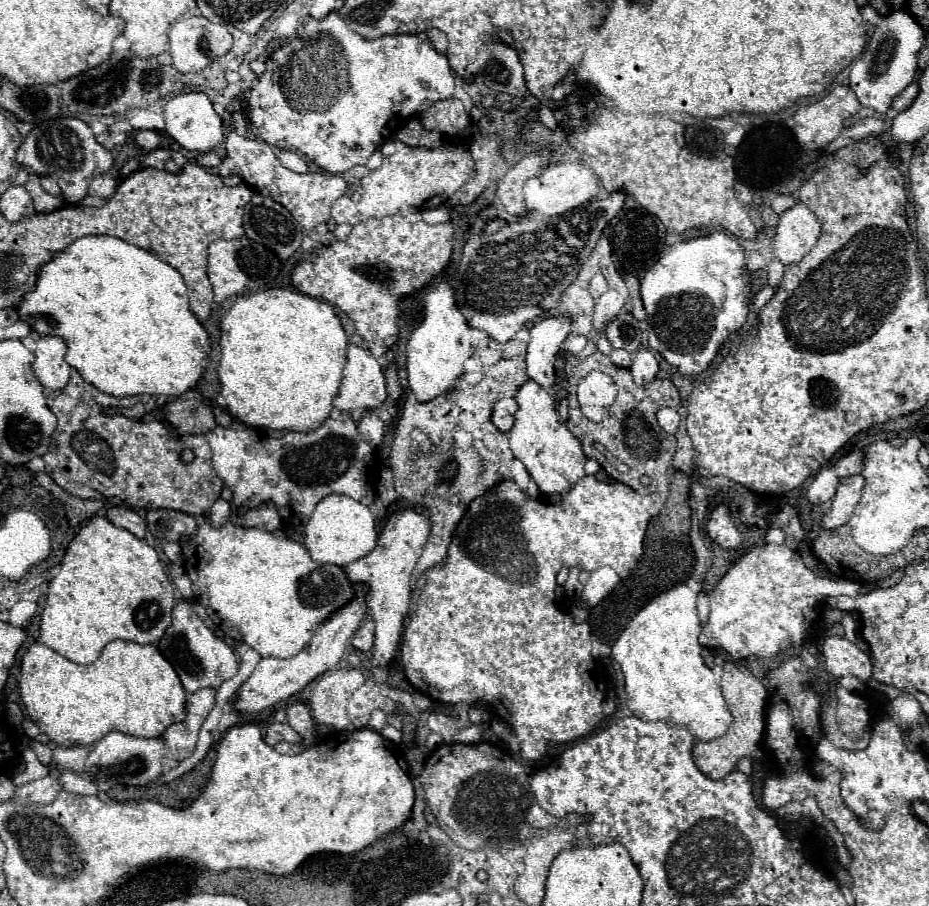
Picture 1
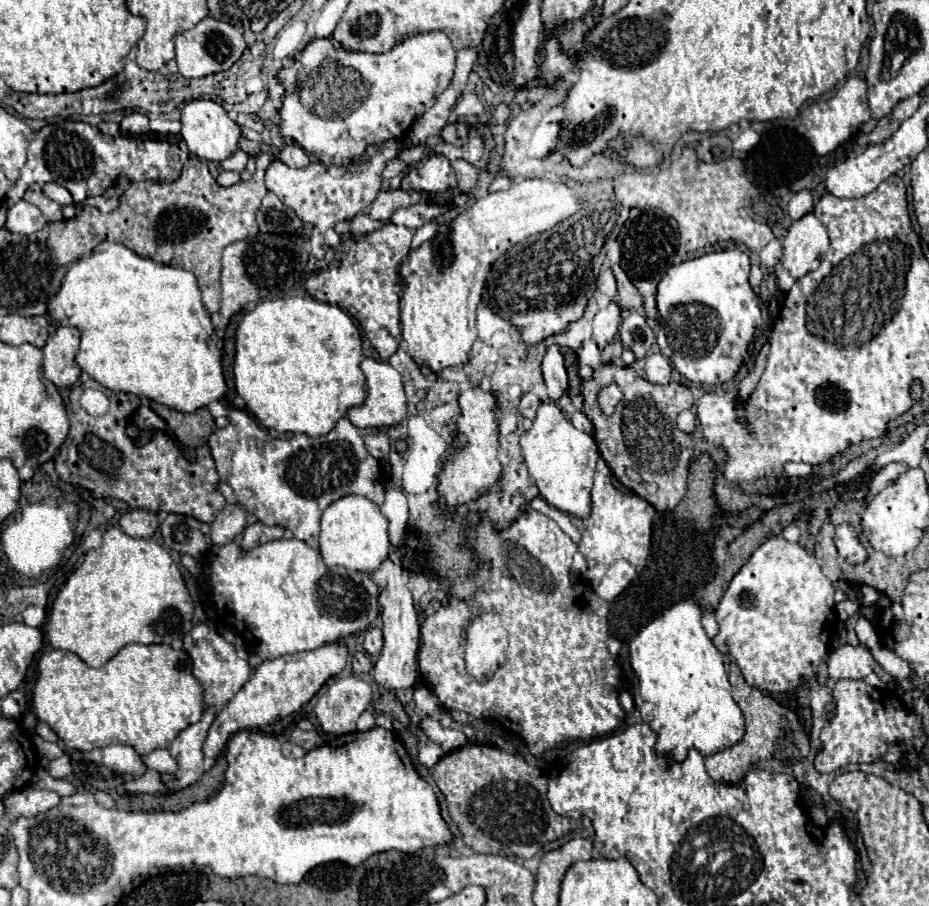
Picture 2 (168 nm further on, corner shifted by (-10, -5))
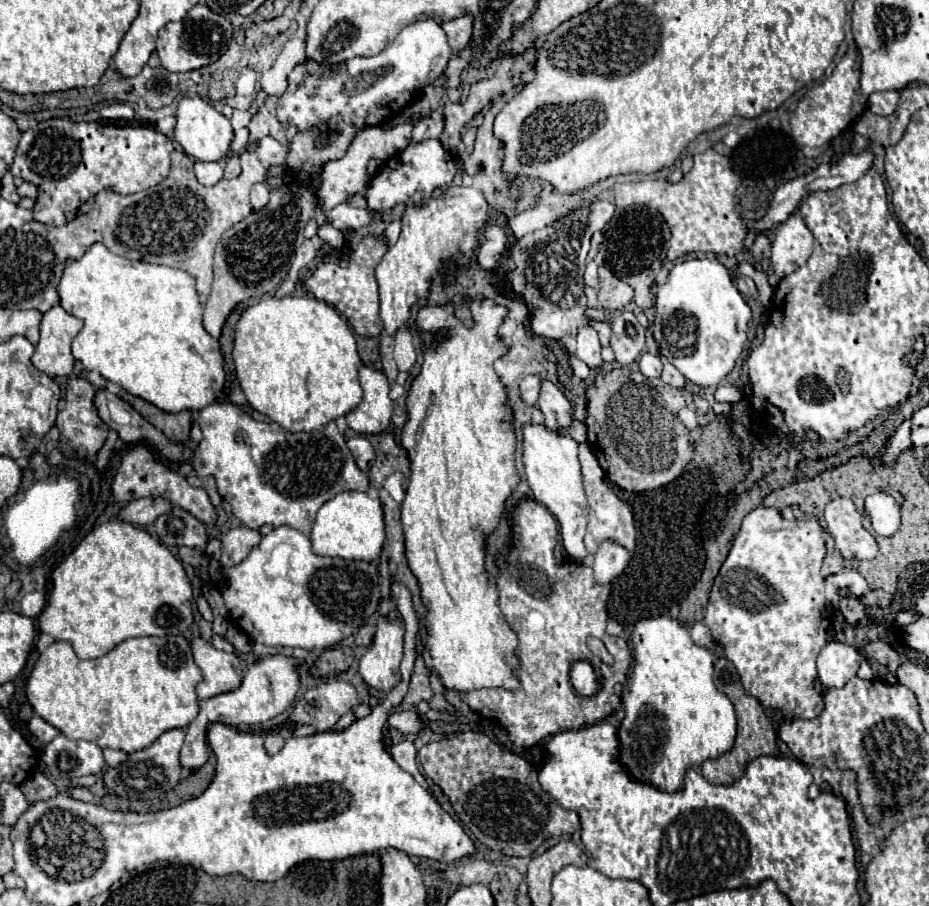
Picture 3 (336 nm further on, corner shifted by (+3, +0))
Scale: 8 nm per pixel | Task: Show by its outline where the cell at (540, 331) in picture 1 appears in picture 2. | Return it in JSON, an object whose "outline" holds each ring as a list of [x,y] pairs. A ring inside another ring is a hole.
{"outline":[[[556,345],[548,347],[548,353],[542,361],[542,373],[544,373],[550,401],[558,401],[568,389],[568,375],[560,347]]]}

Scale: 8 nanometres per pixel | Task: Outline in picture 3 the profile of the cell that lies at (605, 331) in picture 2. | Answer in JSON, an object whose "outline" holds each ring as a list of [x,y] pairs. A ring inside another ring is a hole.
{"outline":[[[583,326],[577,334],[577,358],[581,358],[589,368],[599,368],[601,366],[601,344],[597,330],[593,326]]]}

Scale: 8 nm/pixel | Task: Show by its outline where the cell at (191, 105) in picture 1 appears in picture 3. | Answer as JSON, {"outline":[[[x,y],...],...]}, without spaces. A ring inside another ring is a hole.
{"outline":[[[183,98],[177,106],[177,126],[175,126],[175,140],[183,146],[183,150],[201,160],[201,162],[211,162],[211,160],[221,160],[227,150],[229,144],[233,140],[233,128],[231,122],[217,112],[209,102],[201,100],[201,98]]]}

